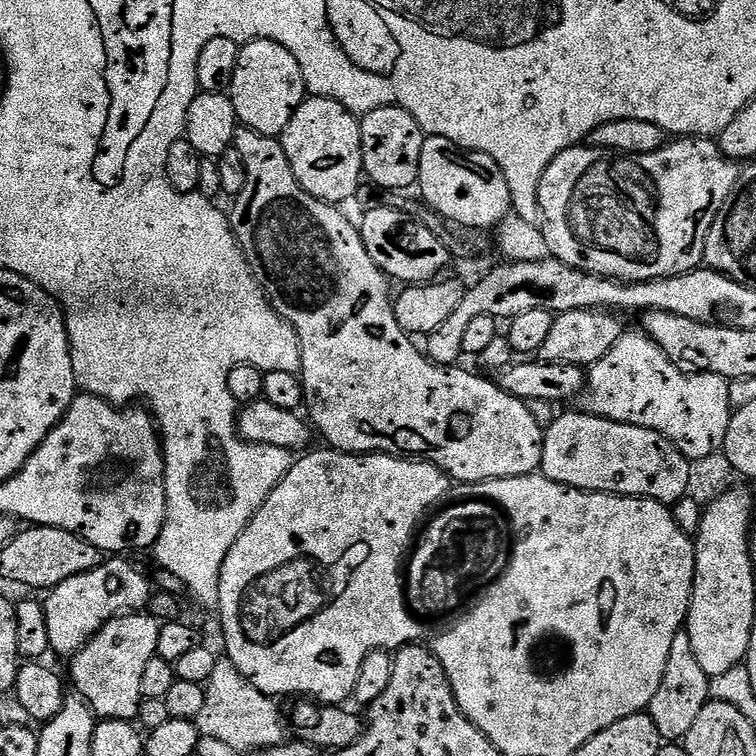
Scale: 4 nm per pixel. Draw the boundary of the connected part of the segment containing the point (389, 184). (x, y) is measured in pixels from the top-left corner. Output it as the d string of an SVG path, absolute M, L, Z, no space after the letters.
M386 106L370 110L370 114L359 117L362 134L362 162L364 176L376 187L385 190L408 190L420 178L422 146L426 134L418 122L406 110L396 106Z

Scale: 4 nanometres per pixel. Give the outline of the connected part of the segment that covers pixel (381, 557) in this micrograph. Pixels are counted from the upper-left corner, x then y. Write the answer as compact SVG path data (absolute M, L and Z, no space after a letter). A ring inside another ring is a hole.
M335 450L327 451L328 452L309 451L307 454L301 455L299 459L293 463L291 470L286 474L286 478L282 478L282 482L278 482L278 486L272 491L270 498L266 498L266 502L262 502L258 514L254 514L254 518L248 523L246 530L242 530L238 542L234 542L234 546L230 546L230 554L226 554L226 562L222 562L222 570L220 571L220 606L218 615L220 615L220 624L224 627L224 648L228 651L225 652L226 659L230 661L230 663L232 663L232 665L248 679L248 682L259 690L259 692L265 692L267 696L273 698L281 698L280 696L296 696L295 698L311 698L313 701L321 704L335 704L340 706L352 700L354 682L358 682L358 670L362 670L362 662L366 662L366 658L371 652L407 648L409 644L421 639L416 624L409 623L408 616L404 613L404 608L408 605L408 600L406 599L405 585L402 583L402 565L405 563L406 553L409 551L408 543L411 542L412 535L414 535L414 537L417 535L420 527L420 520L429 515L430 510L434 508L436 503L443 501L445 497L449 495L450 477L438 466L434 466L428 463L427 460L421 460L419 458L401 458L399 456L389 456L387 454L353 454L351 452L337 452Z

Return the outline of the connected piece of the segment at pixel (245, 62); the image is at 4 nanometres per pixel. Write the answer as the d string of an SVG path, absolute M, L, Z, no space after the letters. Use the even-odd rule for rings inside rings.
M251 40L241 47L238 54L238 66L234 66L230 95L237 121L243 127L278 138L286 126L290 126L294 110L298 110L306 98L302 69L294 59L294 54L286 50L286 46L269 40Z

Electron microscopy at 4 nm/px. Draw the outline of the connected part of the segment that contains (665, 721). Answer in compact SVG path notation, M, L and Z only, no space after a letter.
M687 630L674 634L674 643L666 658L666 674L662 674L662 686L658 686L658 694L654 694L646 709L654 726L658 726L661 741L680 742L686 734L690 734L690 726L694 726L702 706L709 702L709 679L706 670L702 670L702 665L698 663Z

